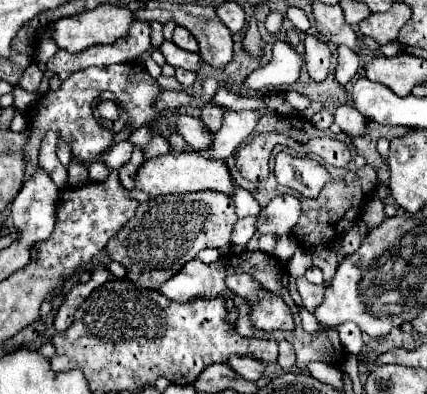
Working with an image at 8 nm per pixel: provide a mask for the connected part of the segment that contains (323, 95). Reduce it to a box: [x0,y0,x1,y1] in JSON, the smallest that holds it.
[289,70,347,106]

